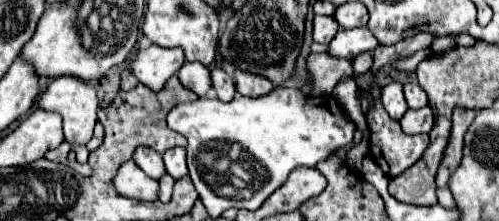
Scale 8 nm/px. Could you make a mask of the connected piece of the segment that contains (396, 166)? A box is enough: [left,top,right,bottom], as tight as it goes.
[367,83,429,177]

